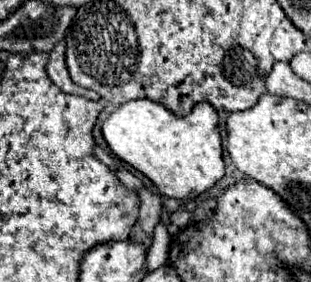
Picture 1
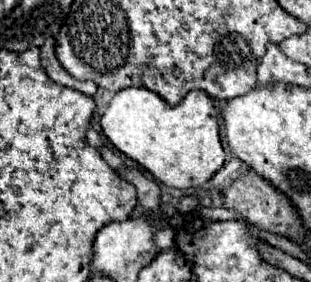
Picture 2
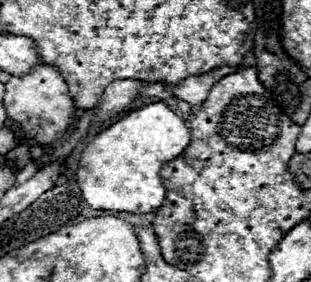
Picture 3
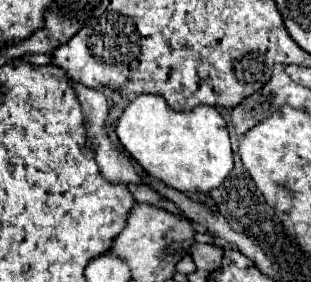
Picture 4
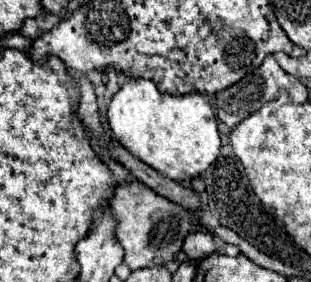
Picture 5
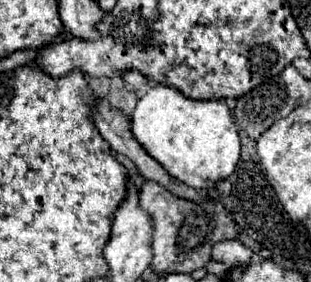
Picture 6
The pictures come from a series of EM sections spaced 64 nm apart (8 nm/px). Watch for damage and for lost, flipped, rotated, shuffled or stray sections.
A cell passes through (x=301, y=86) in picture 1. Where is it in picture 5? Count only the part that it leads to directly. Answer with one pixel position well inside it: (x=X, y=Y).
(x=251, y=94)

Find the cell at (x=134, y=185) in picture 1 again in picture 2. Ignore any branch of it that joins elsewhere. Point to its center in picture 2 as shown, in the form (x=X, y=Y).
(x=111, y=158)

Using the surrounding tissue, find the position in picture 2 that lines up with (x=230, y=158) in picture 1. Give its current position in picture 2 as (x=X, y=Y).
(x=226, y=145)

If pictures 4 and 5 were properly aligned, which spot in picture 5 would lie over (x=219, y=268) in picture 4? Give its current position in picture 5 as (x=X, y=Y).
(x=206, y=255)

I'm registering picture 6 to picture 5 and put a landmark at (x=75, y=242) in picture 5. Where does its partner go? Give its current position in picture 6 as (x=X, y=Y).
(x=100, y=251)

